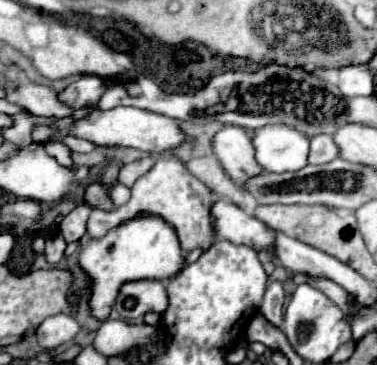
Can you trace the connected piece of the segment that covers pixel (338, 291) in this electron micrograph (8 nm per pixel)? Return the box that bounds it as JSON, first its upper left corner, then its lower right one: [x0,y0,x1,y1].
[307,275,355,313]

